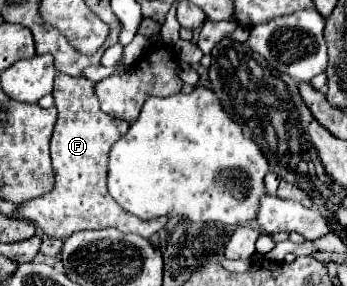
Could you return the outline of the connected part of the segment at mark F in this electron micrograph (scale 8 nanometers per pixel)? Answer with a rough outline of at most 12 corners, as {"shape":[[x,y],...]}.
{"shape":[[55,77],[55,189],[21,203],[49,237],[143,221],[107,191],[109,149],[129,123],[85,77]]}

